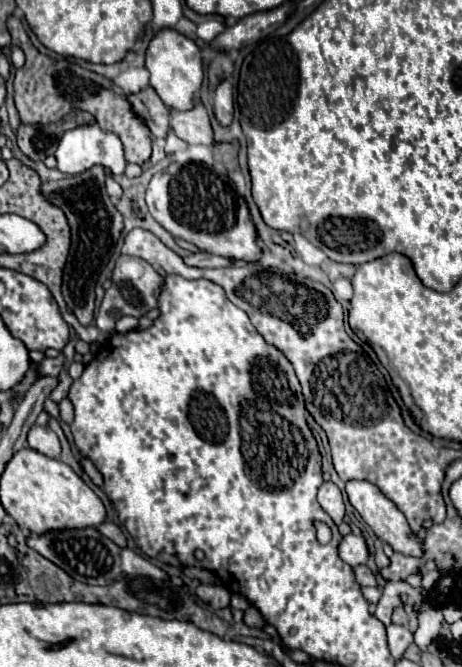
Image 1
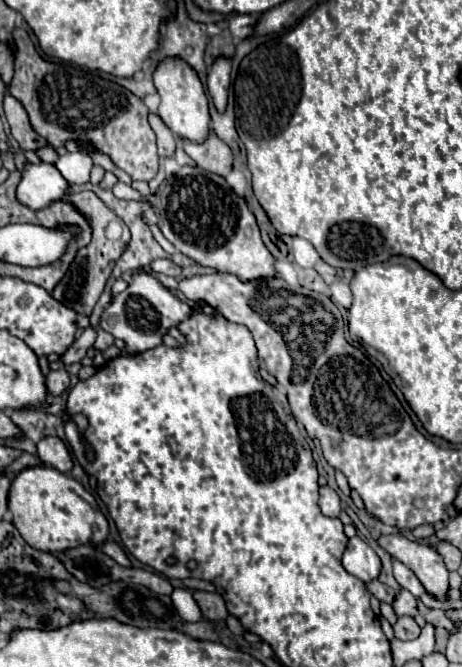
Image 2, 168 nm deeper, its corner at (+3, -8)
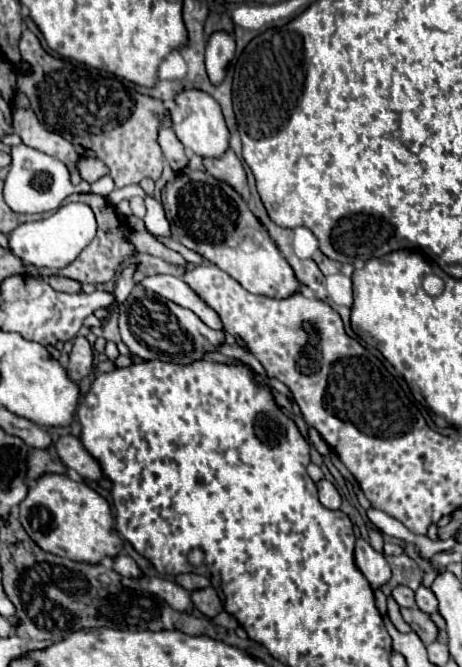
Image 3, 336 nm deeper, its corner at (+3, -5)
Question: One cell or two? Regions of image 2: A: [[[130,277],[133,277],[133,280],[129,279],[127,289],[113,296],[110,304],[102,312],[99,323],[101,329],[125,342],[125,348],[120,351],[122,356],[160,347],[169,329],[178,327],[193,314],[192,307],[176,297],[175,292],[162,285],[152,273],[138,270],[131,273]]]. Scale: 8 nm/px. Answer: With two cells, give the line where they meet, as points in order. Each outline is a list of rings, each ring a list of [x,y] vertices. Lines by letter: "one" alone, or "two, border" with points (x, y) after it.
A: one

